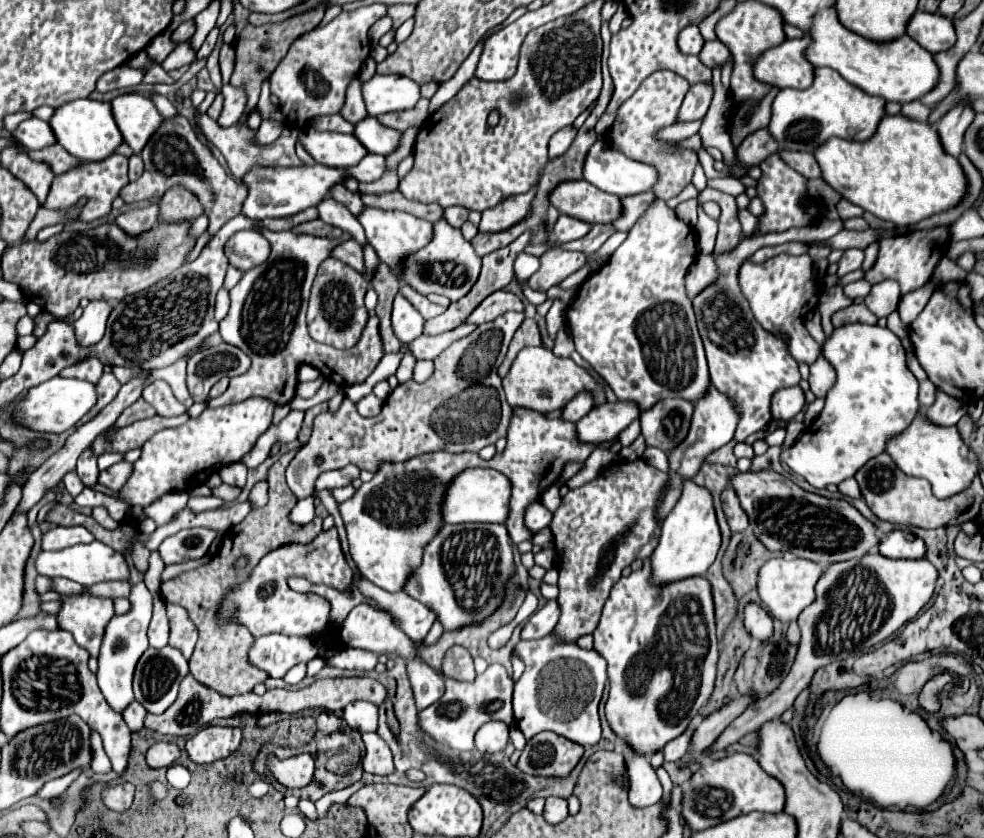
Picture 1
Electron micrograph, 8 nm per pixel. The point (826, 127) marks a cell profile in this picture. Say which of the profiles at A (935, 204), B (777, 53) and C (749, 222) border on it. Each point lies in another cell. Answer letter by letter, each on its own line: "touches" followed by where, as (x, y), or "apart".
A: touches (850, 139)
B: touches (802, 89)
C: apart

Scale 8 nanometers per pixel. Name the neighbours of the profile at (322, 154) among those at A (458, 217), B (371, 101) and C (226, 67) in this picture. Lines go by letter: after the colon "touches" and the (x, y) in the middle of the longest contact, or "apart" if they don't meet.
A: apart
B: apart
C: apart

